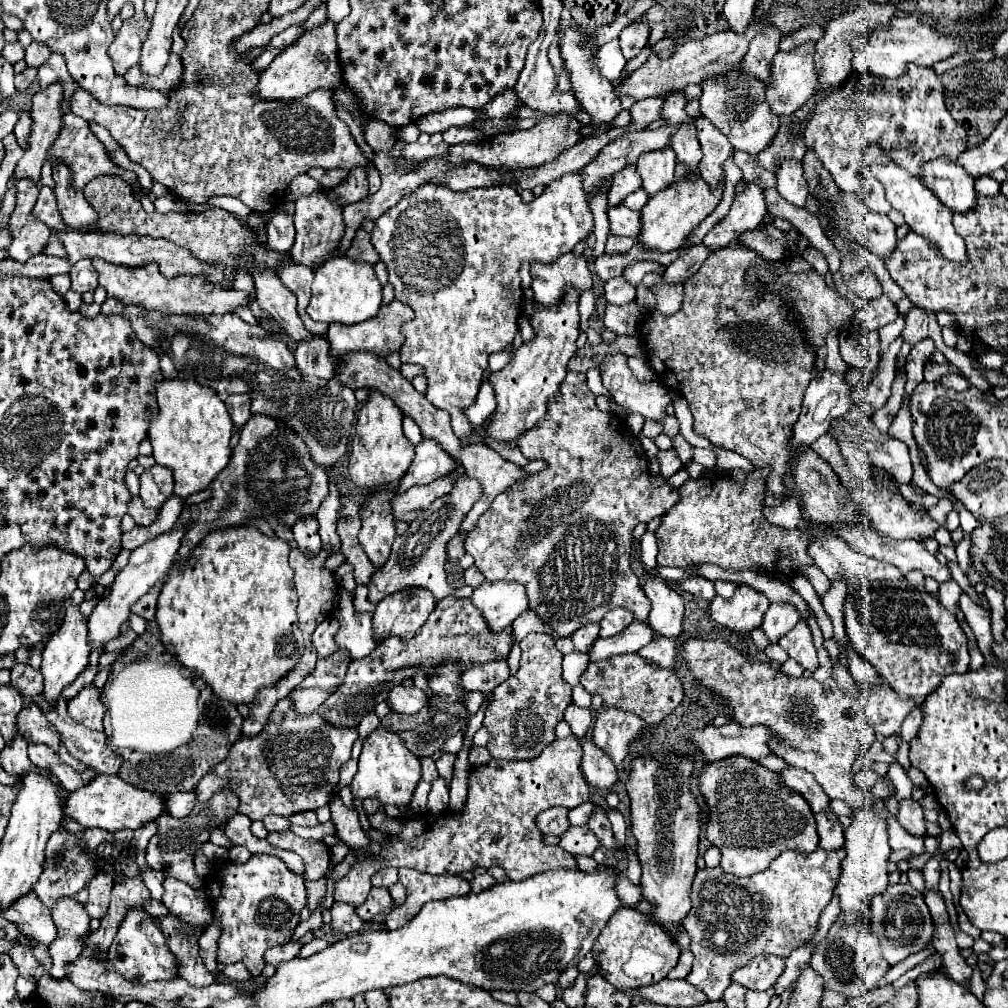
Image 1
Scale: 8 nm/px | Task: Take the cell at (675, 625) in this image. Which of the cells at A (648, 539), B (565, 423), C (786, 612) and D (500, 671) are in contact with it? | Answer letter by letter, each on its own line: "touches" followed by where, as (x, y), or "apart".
A: touches (645, 567)
B: touches (650, 604)
C: apart
D: apart

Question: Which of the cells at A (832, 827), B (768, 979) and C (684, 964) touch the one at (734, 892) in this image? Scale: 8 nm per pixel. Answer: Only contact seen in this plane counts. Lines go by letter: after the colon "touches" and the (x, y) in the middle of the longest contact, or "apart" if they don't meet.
A: touches (830, 850)
B: touches (752, 958)
C: touches (692, 962)

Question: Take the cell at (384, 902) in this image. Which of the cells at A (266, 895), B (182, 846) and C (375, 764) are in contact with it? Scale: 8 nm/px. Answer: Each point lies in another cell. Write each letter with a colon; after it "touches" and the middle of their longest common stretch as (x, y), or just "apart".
A: apart
B: apart
C: apart

